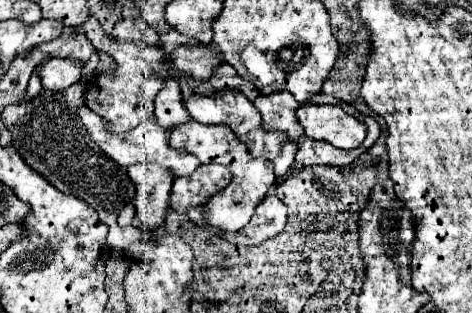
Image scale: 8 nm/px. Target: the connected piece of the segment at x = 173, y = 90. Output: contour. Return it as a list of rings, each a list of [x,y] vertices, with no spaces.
[[[166,79],[166,87],[156,97],[156,121],[162,123],[162,127],[174,129],[176,125],[182,125],[188,117],[190,115],[182,103],[178,81]]]

